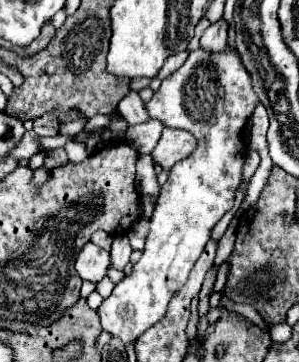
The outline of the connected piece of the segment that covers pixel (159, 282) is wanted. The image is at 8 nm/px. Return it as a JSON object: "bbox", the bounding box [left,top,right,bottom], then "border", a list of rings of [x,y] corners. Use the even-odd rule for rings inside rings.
{"bbox":[98,49,258,345],"border":[[[204,49],[190,51],[184,65],[168,75],[146,103],[152,119],[162,121],[166,127],[194,133],[200,145],[190,157],[170,169],[168,181],[162,185],[156,209],[150,217],[150,233],[142,259],[98,307],[102,329],[112,337],[132,345],[142,331],[164,317],[168,301],[174,291],[186,285],[214,225],[234,209],[234,195],[240,185],[246,155],[246,143],[238,123],[248,123],[256,103],[258,97],[252,89],[250,75],[240,55],[232,49],[224,53],[208,53]]]}

